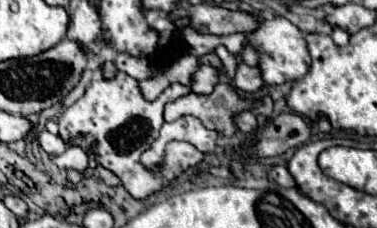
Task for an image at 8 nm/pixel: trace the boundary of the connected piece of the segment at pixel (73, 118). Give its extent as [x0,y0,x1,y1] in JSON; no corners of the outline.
[60,72,190,200]

